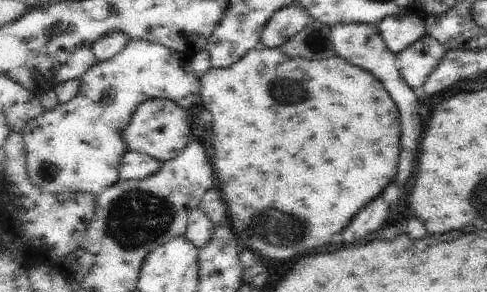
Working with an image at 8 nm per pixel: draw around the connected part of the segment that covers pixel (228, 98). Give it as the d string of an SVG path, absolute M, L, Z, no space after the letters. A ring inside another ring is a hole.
M259 47L250 51L242 61L228 69L216 69L212 66L202 75L202 105L206 105L210 112L216 115L216 121L214 121L214 131L218 135L216 167L220 167L220 175L224 181L222 191L230 195L226 197L230 223L237 231L244 249L252 250L261 257L268 255L272 259L288 261L288 259L300 257L302 253L326 247L336 233L342 233L352 223L352 219L360 213L360 209L368 207L374 199L378 199L388 189L390 183L394 183L394 179L398 177L400 155L402 155L402 113L398 103L386 91L384 83L378 81L376 85L376 75L366 71L367 69L362 69L360 66L350 67L350 61L342 56L314 61L302 56L290 57L283 47Z

